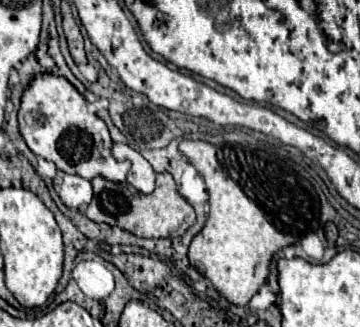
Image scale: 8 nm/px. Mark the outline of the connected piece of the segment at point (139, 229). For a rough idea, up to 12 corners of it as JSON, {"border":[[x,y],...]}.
{"border":[[94,178],[84,212],[140,238],[178,238],[196,222],[174,178],[150,196]]}

